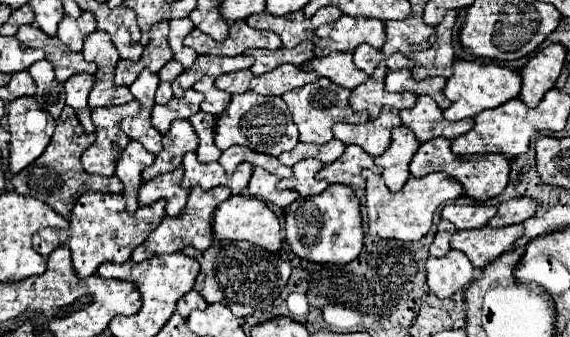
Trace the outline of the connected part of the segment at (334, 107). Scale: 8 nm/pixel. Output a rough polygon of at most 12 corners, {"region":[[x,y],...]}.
{"region":[[330,79],[282,97],[300,141],[324,145],[334,123],[366,123]]}

